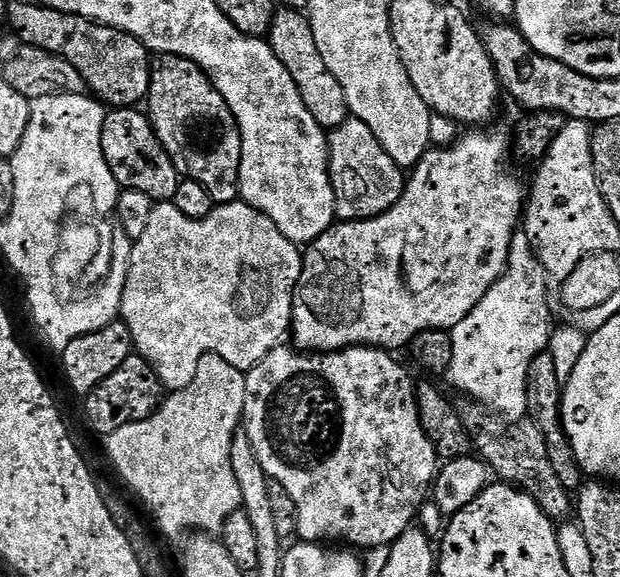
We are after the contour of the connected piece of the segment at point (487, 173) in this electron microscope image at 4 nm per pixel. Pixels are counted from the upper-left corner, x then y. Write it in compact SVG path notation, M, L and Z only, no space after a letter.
M473 128L462 133L452 145L440 148L430 148L425 151L417 165L412 167L405 183L405 191L401 199L387 212L378 218L364 218L358 222L338 221L329 227L323 236L308 243L303 254L299 284L293 297L293 325L291 327L291 342L302 352L328 352L330 350L345 350L348 346L375 346L390 352L397 352L400 346L408 347L419 336L419 332L428 330L448 330L463 320L487 296L487 292L501 279L505 265L509 259L509 241L512 240L527 201L526 183L521 183L515 175L509 174L508 162L511 162L511 134L506 130L485 130L489 128Z

